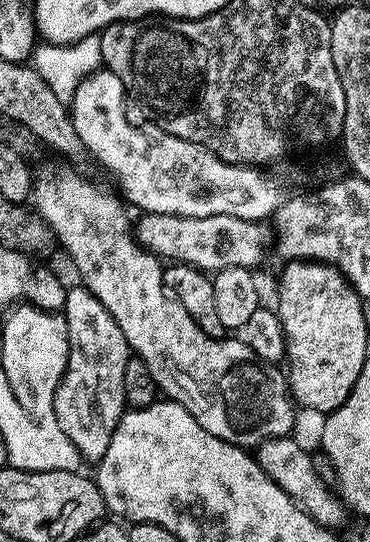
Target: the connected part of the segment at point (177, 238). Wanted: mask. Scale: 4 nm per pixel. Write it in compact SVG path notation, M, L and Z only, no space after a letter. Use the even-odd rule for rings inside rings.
M146 212L135 224L135 239L148 252L165 262L191 264L206 274L216 274L228 268L256 269L256 264L271 248L271 228L259 220L231 218L215 214L207 218L190 216L160 216ZM269 227L269 228L268 228Z

